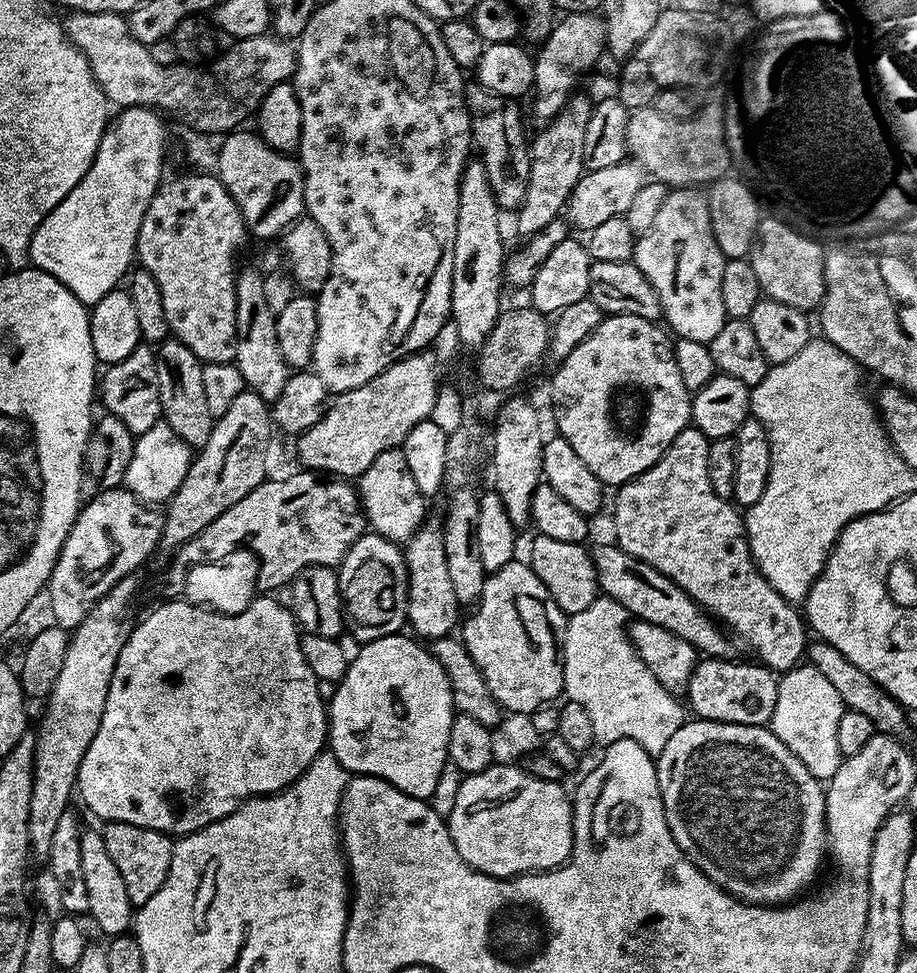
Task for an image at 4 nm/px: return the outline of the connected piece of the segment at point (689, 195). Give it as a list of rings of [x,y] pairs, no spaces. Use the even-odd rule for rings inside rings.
[[[699,187],[673,188],[662,202],[654,226],[636,237],[631,263],[646,274],[654,286],[665,325],[679,339],[707,344],[722,330],[725,322],[722,306],[722,270],[725,257],[714,238],[707,195]]]

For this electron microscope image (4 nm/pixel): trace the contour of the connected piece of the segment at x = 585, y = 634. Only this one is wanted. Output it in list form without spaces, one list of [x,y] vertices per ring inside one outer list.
[[[603,594],[597,595],[596,600],[586,606],[586,610],[578,610],[578,614],[568,616],[564,635],[563,695],[590,714],[597,745],[607,746],[622,738],[630,738],[647,752],[659,754],[666,742],[670,742],[670,738],[674,738],[674,733],[686,722],[686,708],[677,697],[671,696],[663,688],[654,674],[650,674],[646,662],[642,662],[628,636],[629,624],[630,617],[625,608]]]

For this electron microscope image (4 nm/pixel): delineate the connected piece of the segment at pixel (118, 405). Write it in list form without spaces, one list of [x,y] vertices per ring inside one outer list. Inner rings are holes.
[[[141,343],[122,362],[114,362],[103,369],[104,377],[98,380],[98,400],[104,403],[103,411],[118,418],[126,430],[137,437],[146,434],[150,426],[161,423],[160,395],[158,394],[158,366],[153,345]]]

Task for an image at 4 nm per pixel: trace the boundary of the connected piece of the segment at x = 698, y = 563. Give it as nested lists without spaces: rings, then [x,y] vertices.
[[[695,426],[684,428],[682,434],[670,442],[666,454],[662,454],[662,458],[650,466],[650,470],[619,485],[617,492],[620,493],[612,508],[612,524],[616,527],[614,540],[622,550],[626,550],[626,554],[654,566],[654,570],[666,574],[666,578],[682,586],[682,590],[686,590],[686,594],[697,600],[701,608],[711,613],[725,629],[733,633],[736,631],[756,655],[753,657],[765,668],[783,674],[805,659],[810,643],[806,620],[797,605],[789,604],[786,598],[782,598],[782,594],[778,594],[778,590],[774,590],[774,586],[770,586],[770,582],[766,582],[758,570],[748,545],[744,516],[738,511],[737,505],[714,494],[708,469],[709,443],[708,436],[702,434],[702,430]]]

